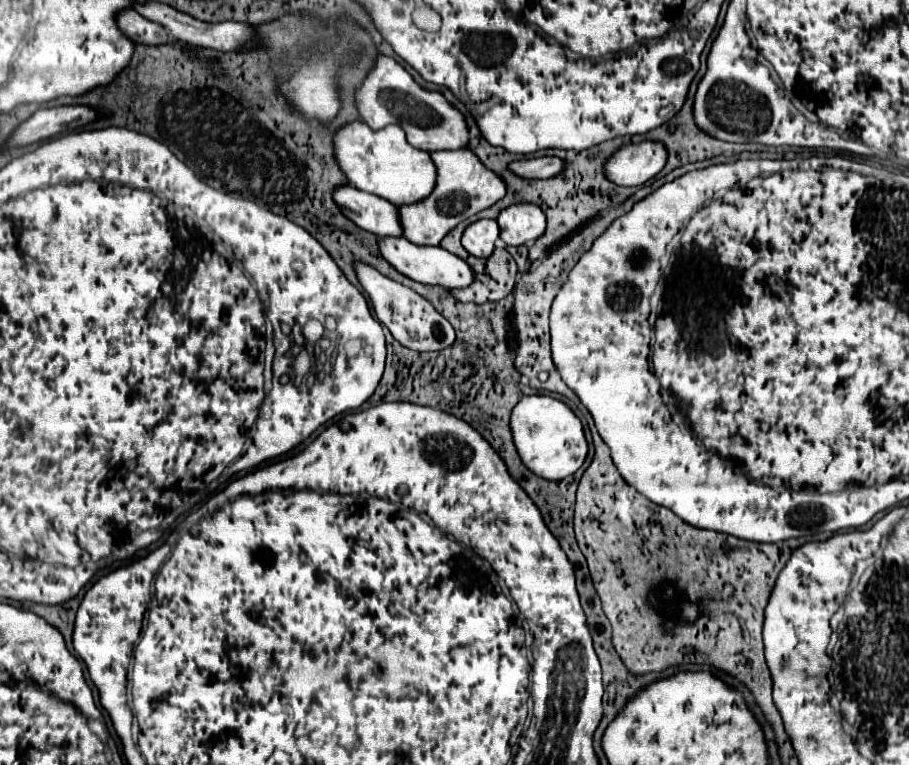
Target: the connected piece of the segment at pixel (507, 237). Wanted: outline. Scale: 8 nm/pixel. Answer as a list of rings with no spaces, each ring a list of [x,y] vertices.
[[[513,204],[499,214],[497,224],[507,246],[521,246],[545,232],[545,214],[535,204]]]

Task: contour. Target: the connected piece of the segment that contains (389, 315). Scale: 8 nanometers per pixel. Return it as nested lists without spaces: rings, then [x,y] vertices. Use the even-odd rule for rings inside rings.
[[[359,264],[357,266],[357,276],[359,282],[363,284],[365,292],[369,294],[371,302],[373,302],[373,310],[375,316],[381,324],[385,324],[391,332],[391,336],[405,348],[409,350],[417,350],[417,352],[427,352],[427,350],[445,350],[455,342],[455,330],[453,326],[417,292],[413,292],[411,288],[397,284],[395,280],[383,276],[381,272],[377,272],[375,268],[367,266],[367,264]]]

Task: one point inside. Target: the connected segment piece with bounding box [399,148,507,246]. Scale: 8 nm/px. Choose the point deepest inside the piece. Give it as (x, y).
(465, 186)

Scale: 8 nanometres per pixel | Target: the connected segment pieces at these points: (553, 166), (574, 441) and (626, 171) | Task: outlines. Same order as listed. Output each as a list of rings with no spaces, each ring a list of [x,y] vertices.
[[[541,156],[531,160],[519,160],[511,164],[511,170],[521,178],[551,178],[565,170],[567,162],[557,156]]]
[[[523,396],[511,414],[511,430],[515,434],[515,446],[527,468],[547,480],[563,480],[575,474],[587,458],[587,440],[581,420],[571,408],[553,396]]]
[[[641,142],[623,146],[605,166],[607,178],[619,186],[641,186],[667,162],[667,150],[659,142]]]

